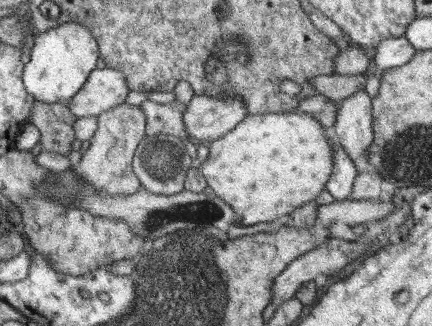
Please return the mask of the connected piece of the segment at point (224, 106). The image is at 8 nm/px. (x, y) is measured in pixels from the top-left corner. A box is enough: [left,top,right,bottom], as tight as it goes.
[183,95,249,141]

